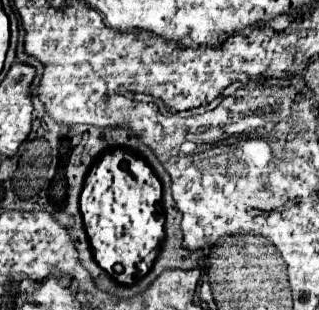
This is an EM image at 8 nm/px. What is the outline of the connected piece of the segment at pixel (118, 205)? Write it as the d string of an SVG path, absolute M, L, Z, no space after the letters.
M129 149L105 151L95 161L85 179L85 187L81 193L81 217L85 221L85 233L89 237L93 257L101 265L101 269L107 271L121 285L135 285L143 275L147 275L161 251L165 239L165 211L161 195L161 183L155 177L153 169L145 163L145 159L141 159L137 153L131 153Z

